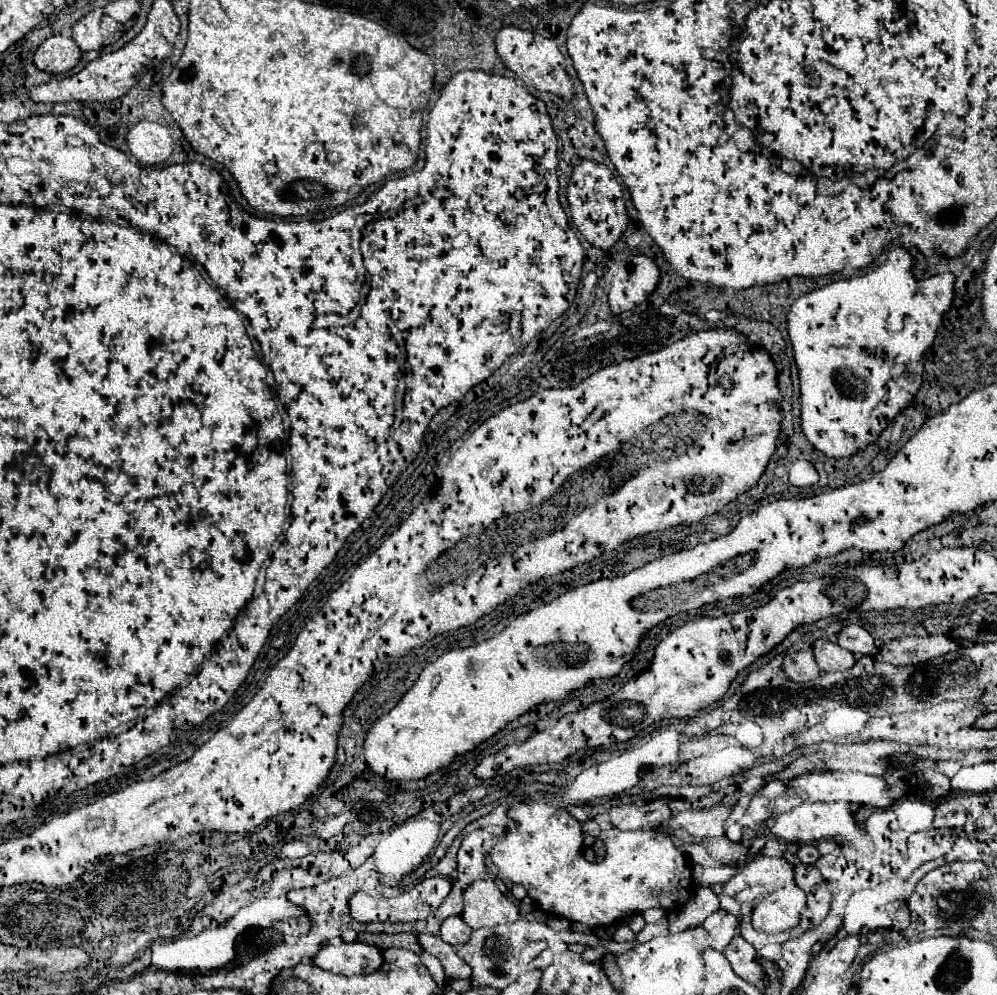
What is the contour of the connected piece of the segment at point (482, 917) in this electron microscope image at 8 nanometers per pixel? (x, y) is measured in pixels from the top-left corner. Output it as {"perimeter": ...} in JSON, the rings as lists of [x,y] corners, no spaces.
{"perimeter":[[[487,876],[475,880],[463,894],[463,922],[469,928],[507,924],[519,918],[517,906],[507,900]]]}

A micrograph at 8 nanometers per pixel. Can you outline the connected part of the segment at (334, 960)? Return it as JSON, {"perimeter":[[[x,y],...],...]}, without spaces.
{"perimeter":[[[335,940],[323,944],[311,962],[321,970],[353,976],[375,970],[381,964],[381,952],[379,948],[357,940],[355,942]]]}

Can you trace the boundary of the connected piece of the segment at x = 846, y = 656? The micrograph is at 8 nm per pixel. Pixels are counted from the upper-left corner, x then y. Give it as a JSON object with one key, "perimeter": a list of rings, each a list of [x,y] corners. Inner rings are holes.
{"perimeter":[[[819,638],[813,642],[813,658],[821,670],[845,670],[853,664],[853,654],[839,648],[835,642],[827,638]]]}

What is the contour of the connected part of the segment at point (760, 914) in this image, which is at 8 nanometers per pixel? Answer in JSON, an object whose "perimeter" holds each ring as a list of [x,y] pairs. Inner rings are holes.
{"perimeter":[[[795,884],[773,890],[751,912],[751,926],[761,932],[777,934],[797,924],[805,910],[805,894]]]}

